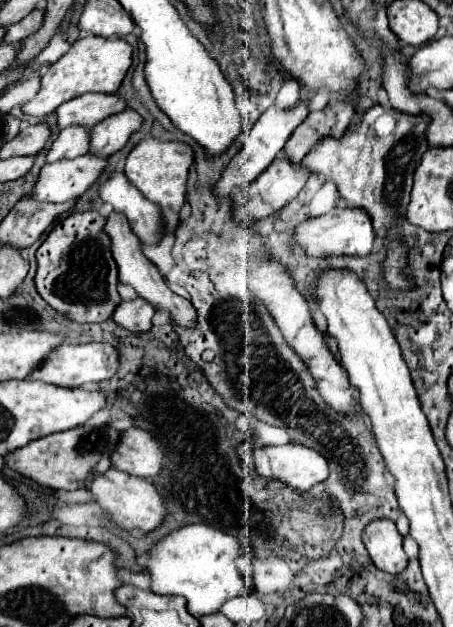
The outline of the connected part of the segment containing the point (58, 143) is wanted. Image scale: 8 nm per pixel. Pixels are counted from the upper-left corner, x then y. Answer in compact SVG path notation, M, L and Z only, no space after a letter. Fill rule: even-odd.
M74 126L68 130L62 130L58 138L52 142L52 148L46 154L46 164L58 162L58 160L72 160L88 152L88 130Z

